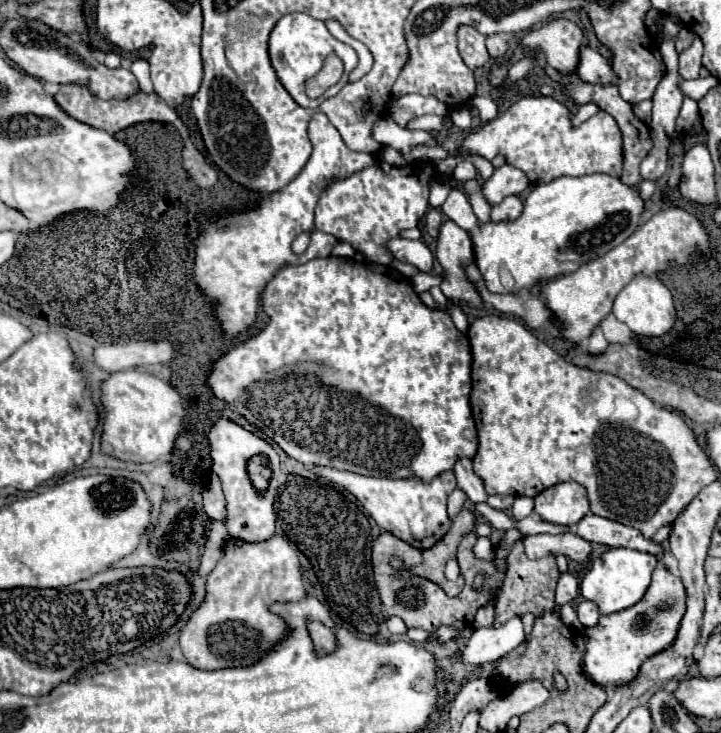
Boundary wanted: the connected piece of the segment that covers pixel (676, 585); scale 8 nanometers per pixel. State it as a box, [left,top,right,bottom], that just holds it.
[584,568,686,686]

